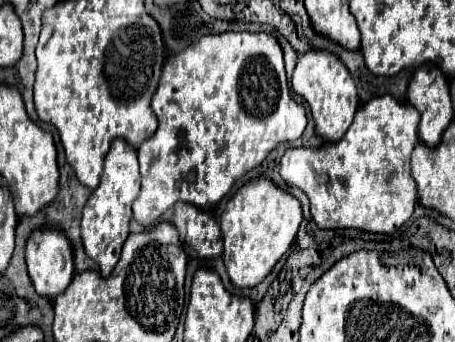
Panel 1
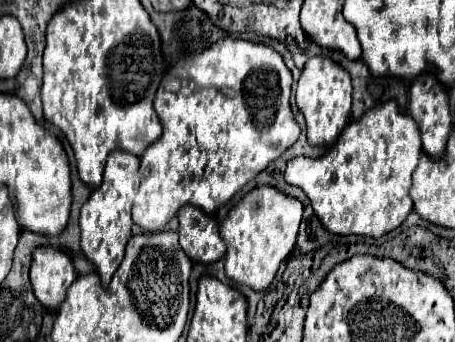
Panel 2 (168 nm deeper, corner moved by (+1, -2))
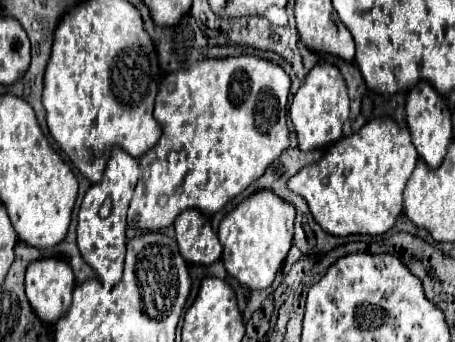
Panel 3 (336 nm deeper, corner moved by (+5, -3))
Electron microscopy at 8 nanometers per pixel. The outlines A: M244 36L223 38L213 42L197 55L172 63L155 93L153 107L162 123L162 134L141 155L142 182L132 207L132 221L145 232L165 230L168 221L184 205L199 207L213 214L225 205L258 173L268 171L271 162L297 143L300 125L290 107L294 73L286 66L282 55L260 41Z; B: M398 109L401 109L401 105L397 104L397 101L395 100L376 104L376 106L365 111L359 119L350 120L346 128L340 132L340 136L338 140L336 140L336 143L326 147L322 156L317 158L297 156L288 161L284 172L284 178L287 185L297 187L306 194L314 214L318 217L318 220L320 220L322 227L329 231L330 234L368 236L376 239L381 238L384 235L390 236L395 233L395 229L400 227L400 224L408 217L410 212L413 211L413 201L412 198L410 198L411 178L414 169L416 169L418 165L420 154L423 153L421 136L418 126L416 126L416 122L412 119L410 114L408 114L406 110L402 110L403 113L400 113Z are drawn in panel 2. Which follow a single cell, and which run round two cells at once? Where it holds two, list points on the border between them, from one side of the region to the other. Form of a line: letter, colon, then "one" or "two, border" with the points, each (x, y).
A: one
B: one

